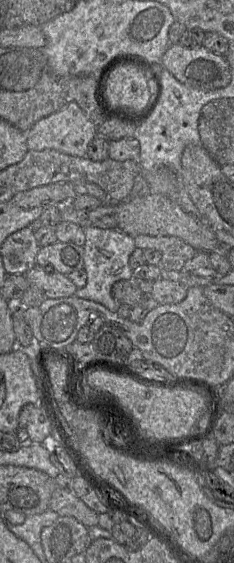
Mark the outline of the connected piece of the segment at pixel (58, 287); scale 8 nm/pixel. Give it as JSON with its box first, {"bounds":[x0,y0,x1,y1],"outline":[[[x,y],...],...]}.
{"bounds":[25,265,76,298],"outline":[[[35,265],[25,274],[31,287],[36,287],[45,298],[64,298],[75,295],[76,285],[68,275],[57,271],[47,272],[40,265]]]}

